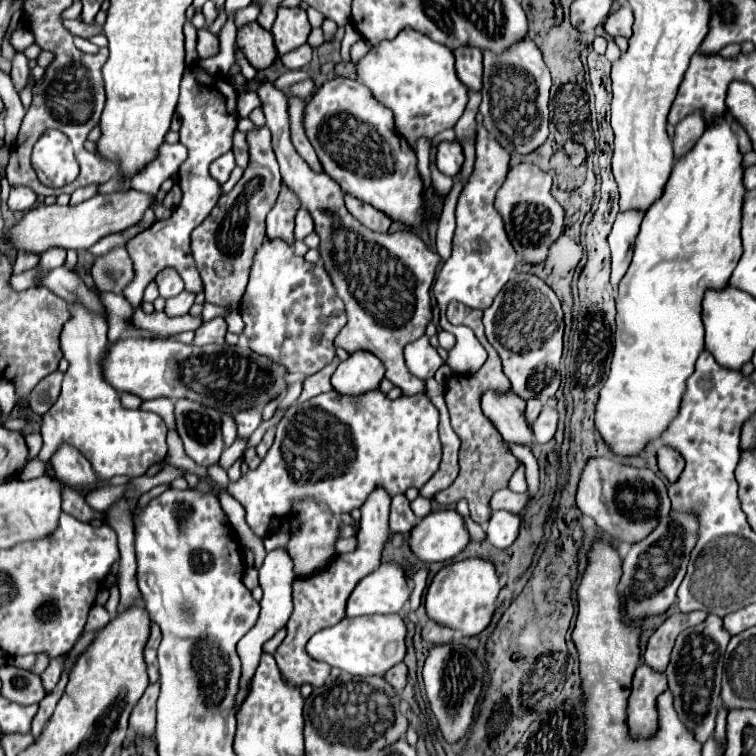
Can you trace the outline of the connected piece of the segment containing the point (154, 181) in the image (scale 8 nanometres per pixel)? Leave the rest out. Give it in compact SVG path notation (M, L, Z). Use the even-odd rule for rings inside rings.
M163 144L161 146L161 156L149 164L149 168L145 168L145 172L141 172L141 176L137 176L137 180L133 180L133 188L141 190L141 192L153 192L153 196L157 194L157 190L161 188L161 184L171 176L177 174L181 164L187 160L187 148L183 144Z

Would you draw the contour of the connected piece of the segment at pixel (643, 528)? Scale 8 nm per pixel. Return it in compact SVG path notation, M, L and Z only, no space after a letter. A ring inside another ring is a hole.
M599 458L589 460L579 480L577 506L585 516L591 516L595 524L617 542L635 544L647 538L663 516L669 516L669 496L665 482L649 468L625 466L617 460Z

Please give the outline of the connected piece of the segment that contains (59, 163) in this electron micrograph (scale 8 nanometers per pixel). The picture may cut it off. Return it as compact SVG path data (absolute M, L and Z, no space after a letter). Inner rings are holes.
M45 130L33 148L33 168L45 186L65 186L79 174L69 138L59 130Z

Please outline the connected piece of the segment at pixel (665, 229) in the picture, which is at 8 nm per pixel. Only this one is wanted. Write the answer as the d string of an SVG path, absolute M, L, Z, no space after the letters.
M715 116L711 122L707 122L703 136L697 140L697 144L683 154L681 158L675 160L673 166L673 174L665 186L665 192L661 196L661 200L657 200L645 214L643 222L641 222L641 232L637 236L637 244L635 244L635 254L633 254L633 262L627 270L627 274L623 276L621 284L619 284L619 292L617 292L617 334L615 334L615 350L613 350L613 362L611 362L611 372L609 378L605 382L605 386L601 388L599 394L599 402L597 402L597 412L595 412L595 426L601 432L601 436L607 440L607 444L613 448L615 454L639 454L643 450L643 446L653 440L659 438L661 432L669 426L669 420L673 420L673 416L677 416L677 408L681 404L681 396L685 392L685 380L689 374L693 374L693 364L697 360L697 356L701 354L703 348L703 322L701 322L701 300L707 288L723 288L729 282L731 272L735 270L741 254L743 254L743 246L741 246L741 208L743 208L743 198L745 198L745 186L743 186L743 156L739 152L739 142L737 142L737 134L731 128L729 116Z

